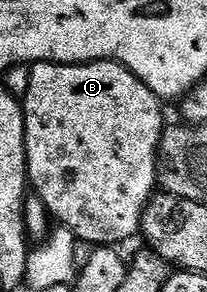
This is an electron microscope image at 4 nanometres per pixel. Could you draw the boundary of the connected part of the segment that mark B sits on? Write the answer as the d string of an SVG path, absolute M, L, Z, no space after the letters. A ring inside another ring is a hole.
M109 59L97 63L37 63L31 67L29 93L21 97L25 121L25 149L27 150L27 178L34 194L47 208L48 216L56 224L68 227L80 244L120 245L140 234L147 202L157 191L159 174L159 142L165 130L161 101L139 80L128 67Z

